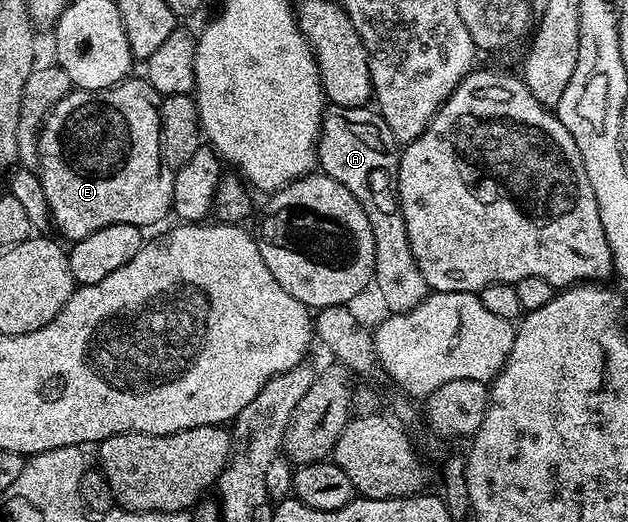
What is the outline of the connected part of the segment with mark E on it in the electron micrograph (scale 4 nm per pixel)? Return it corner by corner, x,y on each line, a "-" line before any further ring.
130,75
117,85
112,85
106,89
79,89
74,88
63,100
54,107
47,115
45,126
41,128
41,138
39,143
39,163
37,169
43,183
43,195
47,195
47,207
51,218
52,228
58,229
62,233
60,236
66,242
72,243
91,235
91,231
99,231
99,227
111,227
111,223
131,223
148,227
156,221
161,221
165,216
170,216
173,207
173,174
161,159
161,94
151,87
151,83
140,76

